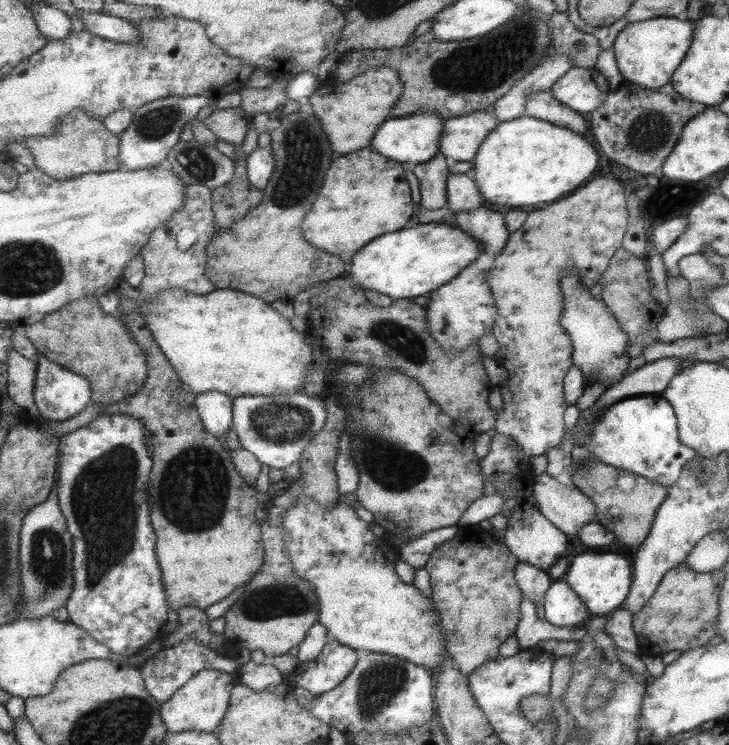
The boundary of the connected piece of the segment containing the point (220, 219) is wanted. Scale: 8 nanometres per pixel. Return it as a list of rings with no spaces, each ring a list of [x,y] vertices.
[[[234,159],[233,162],[235,163],[232,179],[219,188],[212,189],[213,206],[211,206],[211,210],[214,212],[214,222],[217,228],[229,228],[235,221],[243,219],[251,209],[261,203],[263,198],[262,190],[252,188],[248,183],[245,161],[239,159],[236,162]]]

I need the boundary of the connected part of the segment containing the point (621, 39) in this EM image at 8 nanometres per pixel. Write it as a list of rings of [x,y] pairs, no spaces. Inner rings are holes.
[[[655,17],[624,26],[614,38],[611,48],[619,75],[624,82],[643,89],[653,90],[667,85],[686,56],[693,32],[692,21],[676,17]]]

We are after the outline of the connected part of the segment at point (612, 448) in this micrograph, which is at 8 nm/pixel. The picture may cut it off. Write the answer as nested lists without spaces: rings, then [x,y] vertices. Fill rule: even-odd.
[[[659,393],[623,399],[606,406],[588,430],[587,440],[577,445],[584,446],[600,463],[666,487],[673,485],[686,462],[697,456],[690,446],[680,441],[674,412]]]

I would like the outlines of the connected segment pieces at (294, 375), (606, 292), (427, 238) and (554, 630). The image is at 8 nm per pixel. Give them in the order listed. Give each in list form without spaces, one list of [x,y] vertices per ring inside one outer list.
[[[120,281],[114,293],[132,300],[146,322],[147,330],[177,372],[178,378],[195,394],[216,390],[229,396],[267,396],[297,392],[304,375],[305,364],[313,359],[309,347],[297,331],[289,328],[287,318],[275,312],[267,302],[243,291],[215,289],[207,294],[191,294],[180,288],[163,289],[156,297],[144,301],[138,290]]]
[[[623,248],[614,253],[608,268],[599,280],[602,285],[601,300],[608,306],[616,318],[621,330],[628,336],[627,358],[636,362],[641,358],[645,346],[656,340],[656,324],[667,312],[667,305],[657,302],[654,288],[648,277],[648,268],[644,260],[633,256]]]
[[[418,223],[403,227],[395,232],[388,232],[375,237],[355,253],[347,266],[345,275],[359,289],[366,288],[384,294],[389,298],[408,299],[423,296],[452,280],[461,270],[480,254],[478,242],[465,231],[444,223]]]
[[[522,599],[519,605],[519,621],[514,635],[521,650],[535,648],[542,640],[575,640],[586,635],[584,627],[555,627],[545,619],[537,619],[535,604],[529,599]]]

